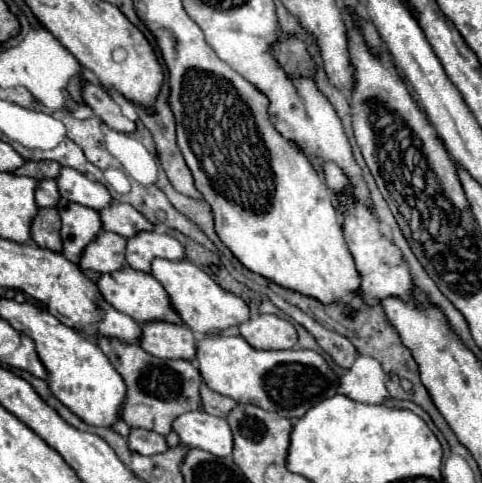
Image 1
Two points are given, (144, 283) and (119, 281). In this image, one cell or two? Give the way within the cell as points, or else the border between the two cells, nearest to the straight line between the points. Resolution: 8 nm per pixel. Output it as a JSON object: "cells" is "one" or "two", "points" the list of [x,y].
{"cells":"one","points":[[132,279]]}

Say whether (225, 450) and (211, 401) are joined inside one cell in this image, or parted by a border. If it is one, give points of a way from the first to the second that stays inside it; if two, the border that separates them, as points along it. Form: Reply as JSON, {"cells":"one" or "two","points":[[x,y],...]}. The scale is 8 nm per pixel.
{"cells":"two","points":[[202,409],[204,409],[208,414],[211,414],[212,416],[227,419]]}

